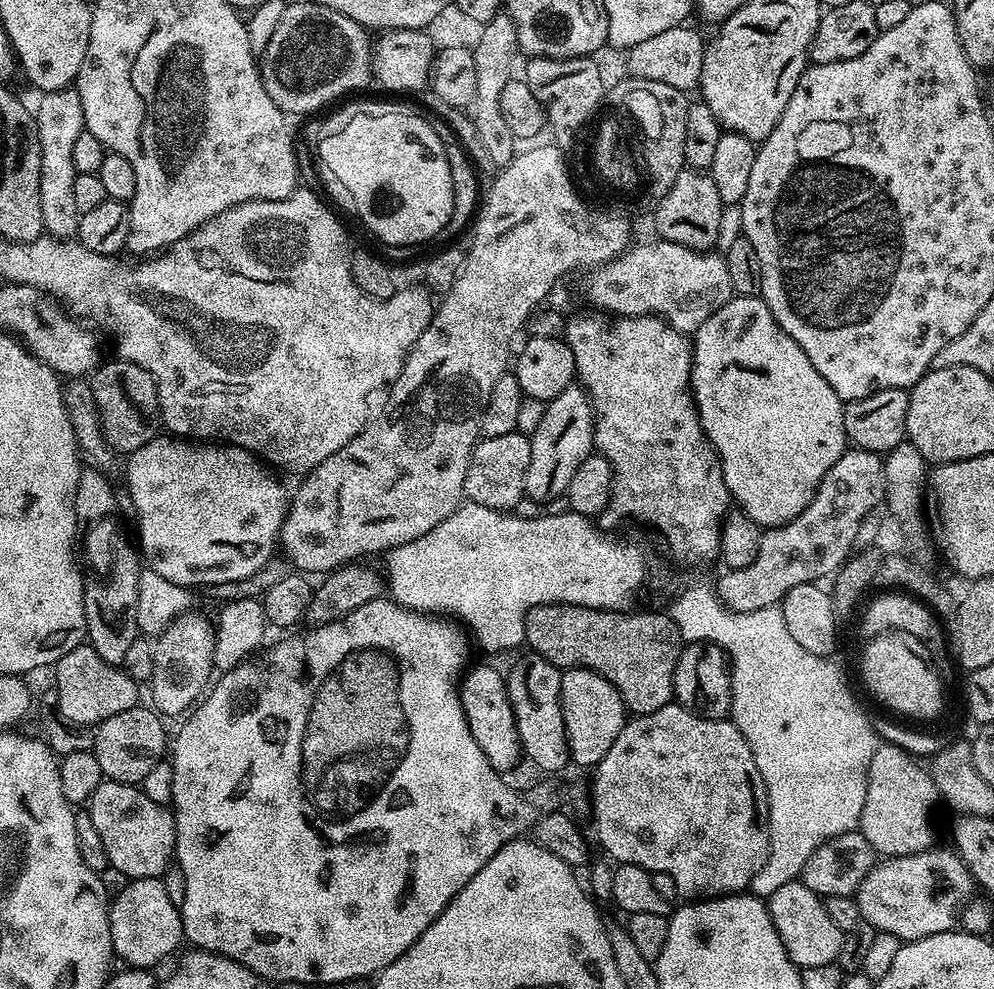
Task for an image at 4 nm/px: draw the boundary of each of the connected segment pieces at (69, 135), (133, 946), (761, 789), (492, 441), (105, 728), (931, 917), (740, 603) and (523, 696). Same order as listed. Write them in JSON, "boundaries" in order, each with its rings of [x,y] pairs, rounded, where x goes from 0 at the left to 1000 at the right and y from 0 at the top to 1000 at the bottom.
{"boundaries":[[[[75,88],[43,94],[34,105],[38,148],[42,152],[42,176],[38,184],[38,196],[42,200],[42,224],[49,240],[67,244],[75,240],[81,214],[74,200],[74,148],[78,135],[87,132],[82,99],[78,99]]],[[[160,886],[151,888],[130,889],[129,894],[120,899],[117,905],[112,907],[109,920],[111,932],[111,944],[113,945],[113,962],[118,972],[126,971],[125,975],[130,980],[156,980],[156,975],[161,975],[180,954],[185,950],[185,937],[181,927],[181,919],[178,914],[171,912],[167,905],[167,896]]],[[[679,710],[649,724],[637,723],[628,731],[622,746],[618,746],[618,754],[610,758],[610,766],[599,774],[596,783],[594,826],[600,832],[600,849],[617,866],[615,869],[620,874],[637,874],[646,876],[654,883],[674,884],[674,888],[678,888],[678,896],[682,896],[682,907],[692,912],[747,903],[756,895],[759,884],[767,880],[767,872],[771,872],[773,867],[773,804],[767,791],[767,783],[763,783],[763,775],[759,771],[759,762],[755,762],[751,746],[746,746],[735,727],[706,726],[701,720]]],[[[518,436],[513,439],[504,439],[501,443],[486,443],[475,454],[475,461],[471,464],[467,501],[474,509],[489,512],[493,516],[502,518],[515,518],[522,506],[528,505],[527,492],[529,491],[529,475],[533,475],[534,444]]],[[[138,714],[123,718],[123,722],[115,722],[115,726],[107,726],[102,732],[96,733],[97,749],[92,760],[99,766],[99,775],[103,775],[106,786],[124,793],[144,794],[147,783],[151,783],[151,779],[155,779],[155,775],[166,767],[171,756],[171,744],[165,741],[164,731],[166,729],[152,715]]],[[[937,855],[930,861],[921,861],[914,866],[894,866],[878,874],[875,884],[871,884],[864,900],[859,904],[866,931],[879,936],[882,942],[899,944],[907,952],[959,941],[972,915],[979,909],[980,891],[969,870],[957,856],[954,857]]],[[[854,452],[835,475],[827,483],[819,504],[795,528],[791,528],[782,534],[775,534],[765,539],[763,548],[763,560],[755,572],[746,572],[735,576],[725,577],[725,582],[718,586],[718,594],[724,610],[729,615],[739,619],[754,619],[755,617],[767,617],[768,615],[780,615],[799,593],[808,590],[820,590],[828,587],[828,582],[836,583],[853,565],[855,557],[861,550],[861,540],[867,528],[878,521],[880,514],[886,513],[889,506],[889,466],[886,458]]],[[[532,658],[530,662],[521,664],[519,672],[509,679],[511,705],[517,718],[517,730],[521,734],[523,759],[530,767],[532,764],[545,780],[563,781],[573,772],[569,734],[563,713],[565,679],[537,658]]]]}

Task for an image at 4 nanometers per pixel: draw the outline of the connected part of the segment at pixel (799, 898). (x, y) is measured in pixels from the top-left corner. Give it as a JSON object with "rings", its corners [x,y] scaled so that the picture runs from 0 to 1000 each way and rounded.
{"rings":[[[802,888],[791,892],[791,896],[784,897],[771,908],[771,913],[779,940],[783,940],[783,948],[787,948],[787,957],[802,979],[831,977],[844,972],[850,942],[839,936],[835,924],[831,924],[829,910],[812,898],[808,890]]]}

